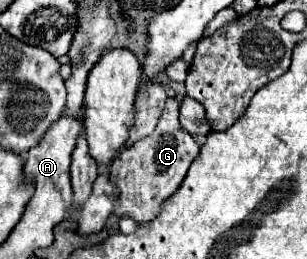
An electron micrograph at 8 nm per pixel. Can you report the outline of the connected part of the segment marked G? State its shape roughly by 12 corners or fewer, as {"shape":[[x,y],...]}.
{"shape":[[167,99],[157,129],[111,163],[113,213],[153,221],[199,145]]}

